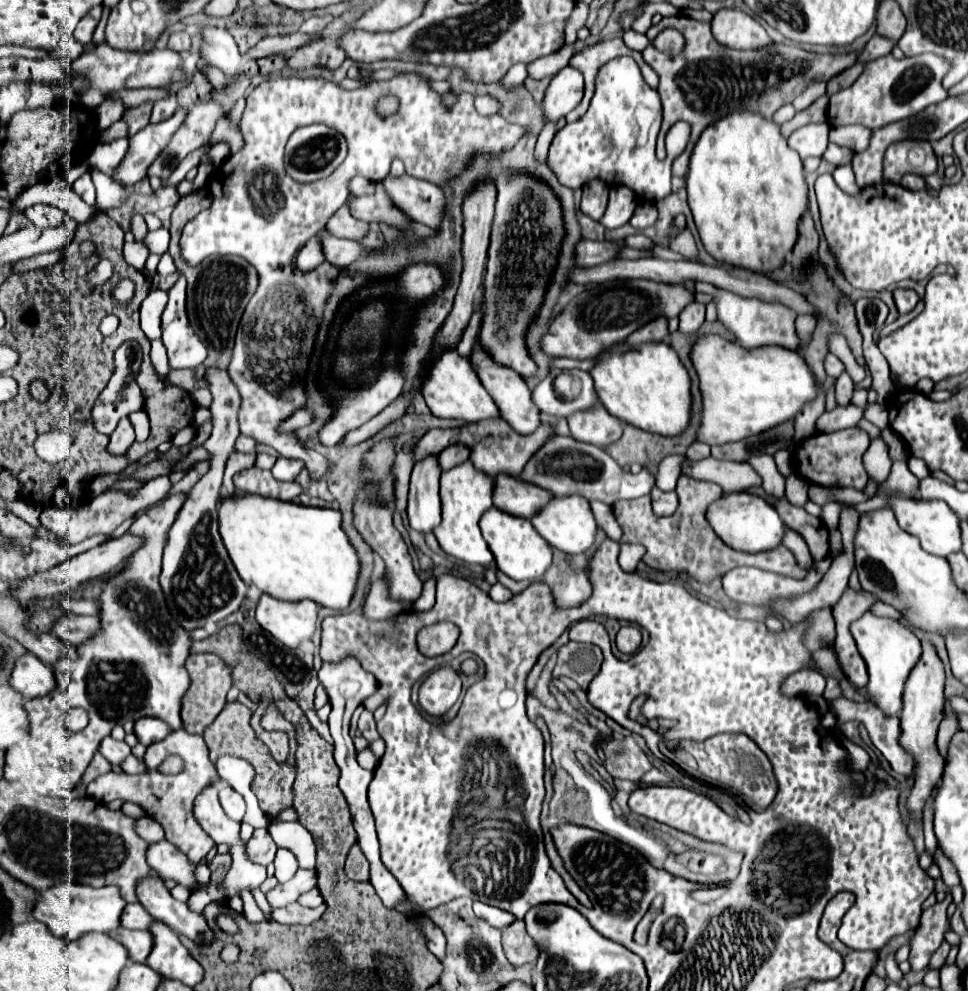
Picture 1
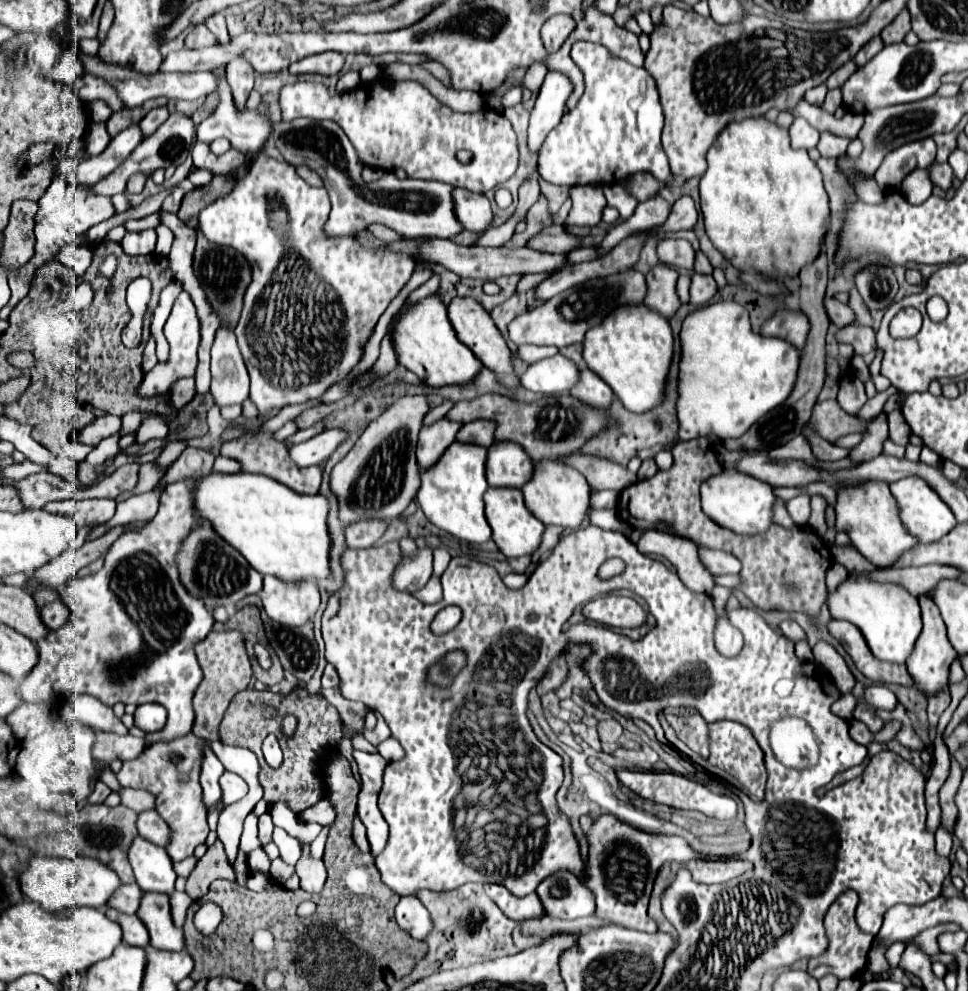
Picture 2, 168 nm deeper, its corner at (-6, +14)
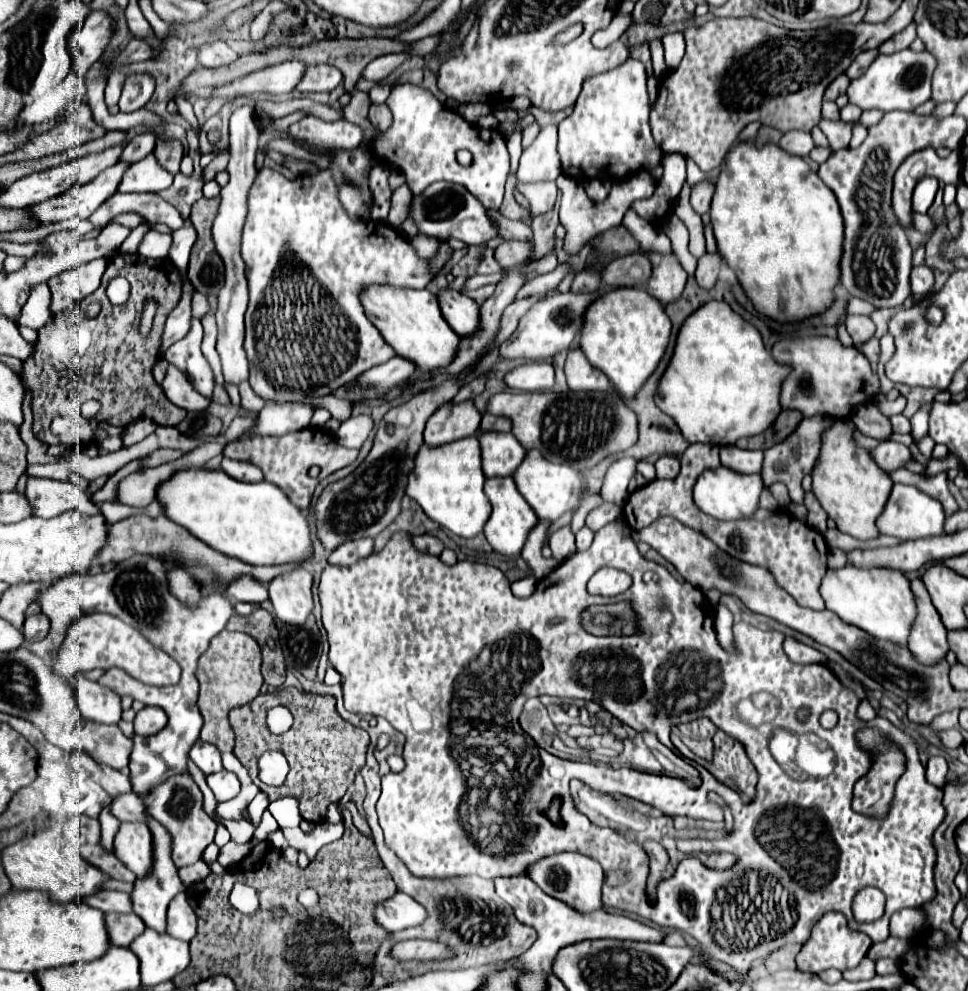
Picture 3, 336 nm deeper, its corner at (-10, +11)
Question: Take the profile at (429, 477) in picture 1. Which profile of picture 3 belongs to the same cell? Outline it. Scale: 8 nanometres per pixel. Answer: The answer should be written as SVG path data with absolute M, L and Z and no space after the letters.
M452 400L442 404L428 420L424 440L430 446L442 446L458 438L468 438L478 432L482 414L476 410L472 400L454 404Z

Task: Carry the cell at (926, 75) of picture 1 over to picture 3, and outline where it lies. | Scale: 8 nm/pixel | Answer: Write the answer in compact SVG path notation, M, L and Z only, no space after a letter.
M910 48L896 54L880 54L868 70L850 82L848 98L850 104L856 104L862 110L914 110L916 106L930 100L930 78L936 68L936 58L930 52L914 52Z

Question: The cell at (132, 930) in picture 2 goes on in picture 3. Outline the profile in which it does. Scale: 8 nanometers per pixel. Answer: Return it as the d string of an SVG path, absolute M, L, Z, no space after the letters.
M130 912L130 914L106 914L106 928L110 932L110 942L114 946L130 946L130 942L144 932L146 924L134 912Z

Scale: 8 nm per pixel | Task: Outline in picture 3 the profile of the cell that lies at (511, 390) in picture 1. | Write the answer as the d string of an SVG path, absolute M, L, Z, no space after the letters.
M452 288L438 290L438 300L442 300L442 316L458 336L472 336L478 330L478 304L464 292Z

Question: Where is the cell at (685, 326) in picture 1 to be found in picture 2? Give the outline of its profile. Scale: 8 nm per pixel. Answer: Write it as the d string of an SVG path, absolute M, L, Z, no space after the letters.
M692 275L692 285L690 285L690 303L694 307L704 307L714 295L718 293L716 283L712 275Z

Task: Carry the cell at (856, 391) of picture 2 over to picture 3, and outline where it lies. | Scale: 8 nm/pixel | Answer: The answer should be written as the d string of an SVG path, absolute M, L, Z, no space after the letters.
M864 404L858 406L856 412L852 414L852 422L856 424L856 428L870 438L876 438L880 442L888 440L892 436L892 424L890 418L884 416L876 404Z

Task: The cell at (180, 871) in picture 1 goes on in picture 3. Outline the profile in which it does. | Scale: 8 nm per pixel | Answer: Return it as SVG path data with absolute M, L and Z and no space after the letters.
M132 792L116 796L110 804L110 812L122 822L132 822L132 820L146 822L146 808L142 800L138 800L138 796Z

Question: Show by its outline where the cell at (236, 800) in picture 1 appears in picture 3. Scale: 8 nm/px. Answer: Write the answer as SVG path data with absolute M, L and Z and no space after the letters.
M222 770L222 772L214 772L210 776L206 776L206 782L210 786L210 790L214 792L216 800L218 802L224 802L224 800L232 800L238 792L240 792L240 782L238 778L228 772L228 770Z

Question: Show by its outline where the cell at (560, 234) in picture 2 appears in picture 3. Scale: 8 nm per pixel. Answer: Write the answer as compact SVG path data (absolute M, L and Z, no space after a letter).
M502 242L496 250L494 250L494 258L502 268L510 268L518 262L524 262L528 258L528 254L532 252L530 244L524 242Z

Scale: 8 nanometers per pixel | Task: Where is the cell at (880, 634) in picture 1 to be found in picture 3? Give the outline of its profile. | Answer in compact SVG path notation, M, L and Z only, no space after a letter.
M848 562L842 568L826 570L826 576L822 576L820 594L826 608L836 612L846 624L858 626L878 640L890 640L906 646L912 622L916 618L916 604L910 582L902 572L892 568L854 568L854 564Z

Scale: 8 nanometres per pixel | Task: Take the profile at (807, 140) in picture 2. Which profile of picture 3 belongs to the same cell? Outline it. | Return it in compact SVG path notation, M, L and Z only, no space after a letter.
M790 130L786 132L778 146L788 152L788 154L794 154L794 156L808 156L810 150L814 148L814 140L810 136L810 132L802 132L802 130Z

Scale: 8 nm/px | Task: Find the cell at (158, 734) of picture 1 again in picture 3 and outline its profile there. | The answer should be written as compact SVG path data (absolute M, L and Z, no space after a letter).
M156 706L142 708L134 718L134 732L142 736L158 734L164 726L166 726L166 714L162 708L156 708Z

